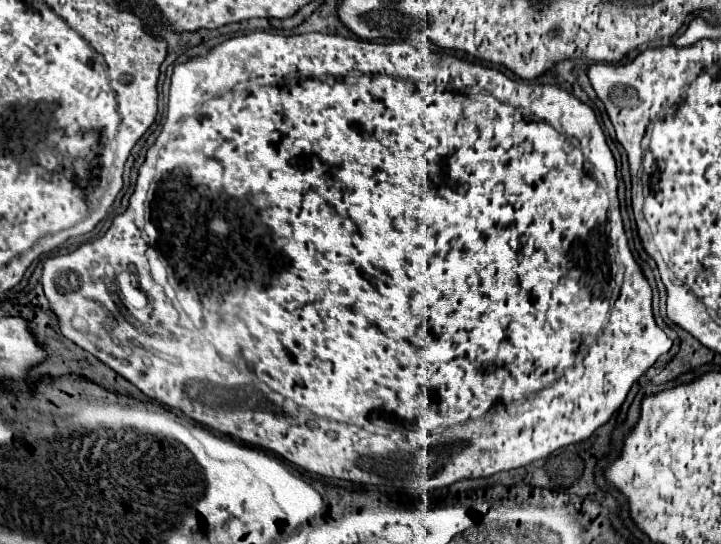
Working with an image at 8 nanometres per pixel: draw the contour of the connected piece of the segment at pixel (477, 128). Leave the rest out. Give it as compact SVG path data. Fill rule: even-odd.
M254 31L242 35L242 37L226 39L224 43L212 47L206 55L192 57L190 61L180 63L180 65L174 67L166 123L162 127L160 137L156 139L156 143L146 153L146 161L140 167L140 175L138 175L138 181L136 181L134 195L130 197L128 209L114 219L112 227L106 231L104 237L100 237L100 239L96 239L92 243L84 243L82 247L78 247L76 251L68 253L68 255L58 255L58 257L46 259L44 261L44 269L42 269L42 285L44 285L44 293L46 293L48 301L50 301L50 309L58 315L62 335L68 337L70 341L74 341L78 347L82 347L88 353L92 353L94 357L98 357L102 363L112 367L118 375L128 379L144 395L148 395L150 399L158 401L160 405L168 407L168 409L178 409L188 419L192 419L196 423L202 423L202 425L206 425L206 427L210 427L210 429L214 429L218 433L228 435L228 437L234 437L234 439L238 439L242 443L274 451L280 457L284 457L286 461L290 461L290 463L294 463L294 465L298 465L298 467L302 467L306 471L324 475L324 477L344 479L344 481L354 481L354 483L368 483L368 485L394 485L394 487L404 487L404 489L428 491L428 489L452 485L452 483L462 481L462 479L490 477L490 475L500 473L500 471L518 469L518 467L530 465L536 459L548 457L552 451L556 451L560 447L566 447L566 445L572 445L572 443L588 439L624 403L626 393L630 391L634 381L640 375L644 375L656 363L656 359L660 355L670 351L672 339L656 325L656 321L652 317L652 289L650 289L640 265L636 263L636 259L634 259L634 255L632 255L632 251L628 247L628 239L626 233L624 233L624 224L619 207L618 182L614 155L610 147L608 147L608 143L606 143L606 137L604 137L604 133L602 133L602 129L598 125L598 119L596 119L594 111L586 103L578 101L574 95L570 95L568 91L564 91L564 89L560 89L556 85L536 85L536 83L514 81L514 79L506 77L502 71L496 71L496 69L490 69L490 67L482 67L482 65L474 65L474 63L466 63L466 61L456 59L452 55L432 53L432 47L426 45L426 43L424 45L420 43L420 47L412 47L408 43L374 43L374 41L362 41L362 39L326 35L326 33L306 33L306 35L284 37L280 33ZM156 157L158 157L158 163L162 167L162 173L168 173L168 177L156 179L158 185L156 185L156 191L154 191L154 203L152 203L150 221L158 229L158 245L160 245L164 256L156 247L149 244L142 232L145 225L144 203L147 200L148 185L150 185L150 181L152 181L152 177L156 173L156 167L154 167L156 165ZM174 169L180 169L186 177L190 177L190 187L170 185L168 179L170 179L170 173ZM244 197L256 207L260 217L264 215L266 221L244 221ZM102 263L110 263L110 265L114 266L117 292L122 304L134 319L139 320L141 326L149 332L149 335L148 333L140 333L134 325L130 325L124 319L124 315L118 309L118 305L112 301L112 297L110 297L110 293L108 293L108 289L104 285L104 279L96 271L96 267L102 267ZM178 285L180 285L180 301L192 305L192 311L177 311L174 306ZM212 385L222 385L224 387L222 393L218 393L218 389L214 389ZM554 407L574 407L574 419L554 419ZM370 427L374 427L380 433L370 433L368 431Z

